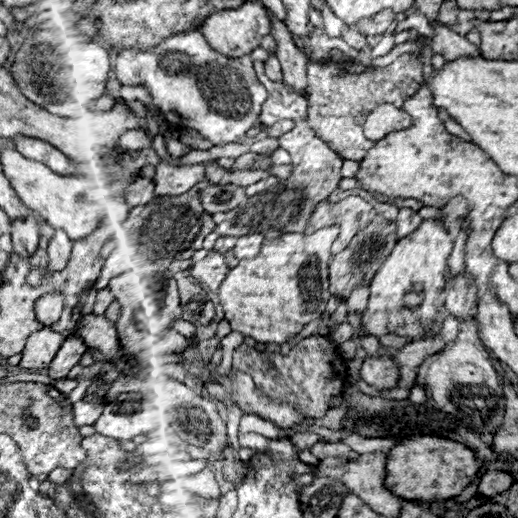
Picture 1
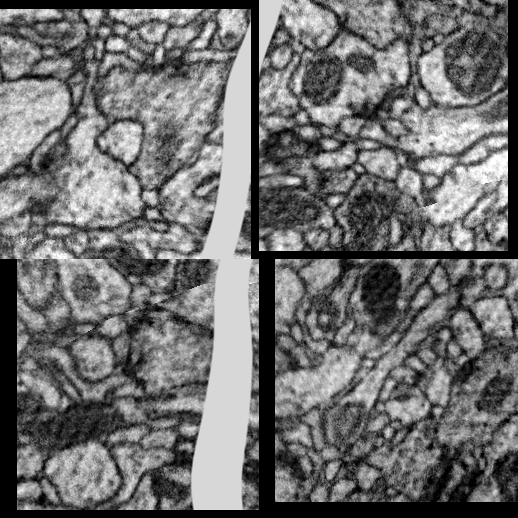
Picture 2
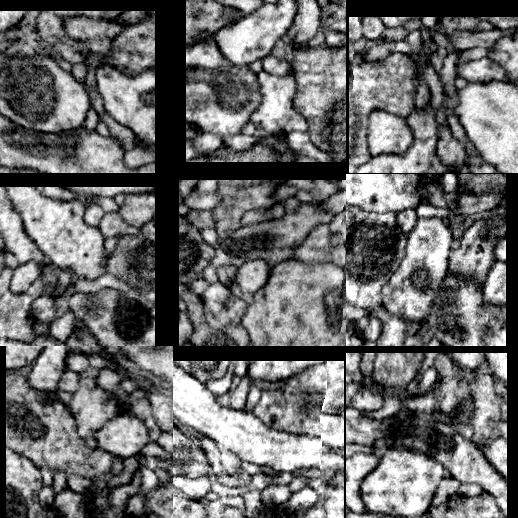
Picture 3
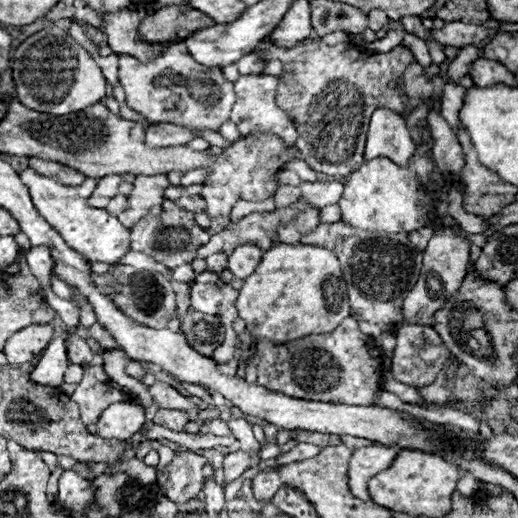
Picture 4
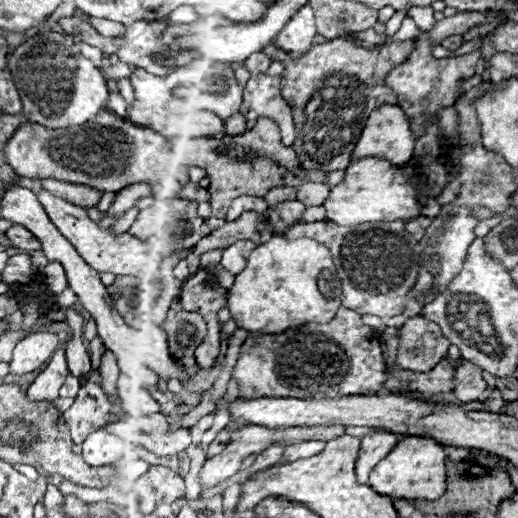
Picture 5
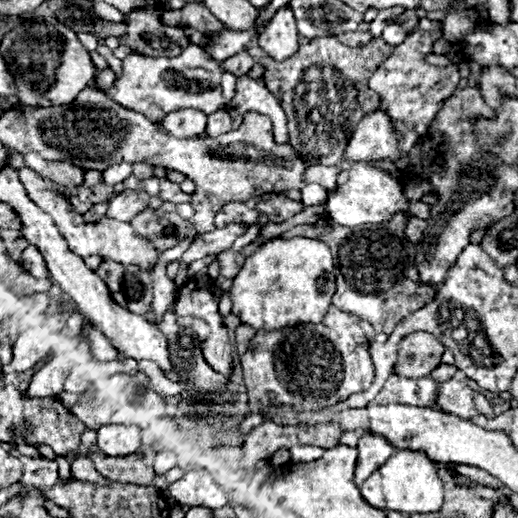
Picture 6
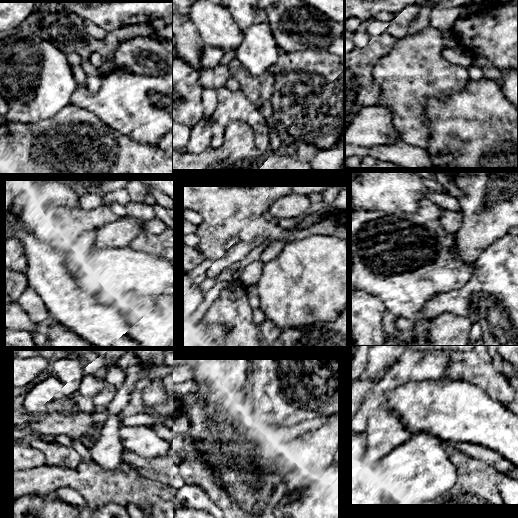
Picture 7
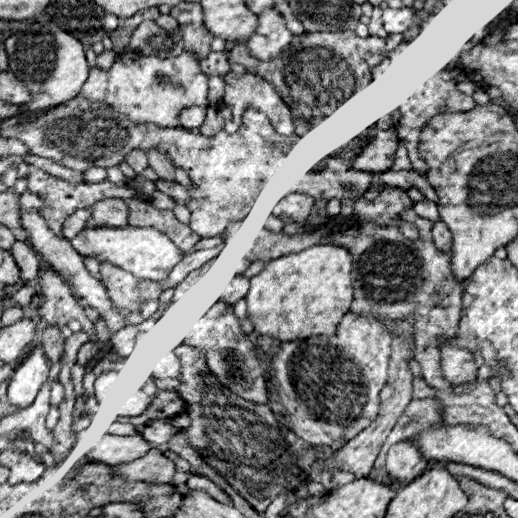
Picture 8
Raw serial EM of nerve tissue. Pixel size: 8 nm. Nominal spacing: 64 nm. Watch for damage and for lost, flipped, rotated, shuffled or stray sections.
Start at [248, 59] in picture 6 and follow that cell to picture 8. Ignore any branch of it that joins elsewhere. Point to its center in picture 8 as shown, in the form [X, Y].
[218, 63]

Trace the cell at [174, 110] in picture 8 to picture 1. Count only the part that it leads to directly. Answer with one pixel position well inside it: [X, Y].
[219, 95]

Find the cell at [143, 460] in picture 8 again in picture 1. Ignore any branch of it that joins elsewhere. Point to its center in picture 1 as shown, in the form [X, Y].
[33, 412]

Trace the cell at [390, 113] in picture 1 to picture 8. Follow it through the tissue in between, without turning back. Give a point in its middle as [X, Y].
[380, 157]

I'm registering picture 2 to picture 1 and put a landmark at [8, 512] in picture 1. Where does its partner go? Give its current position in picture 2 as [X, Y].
[510, 490]

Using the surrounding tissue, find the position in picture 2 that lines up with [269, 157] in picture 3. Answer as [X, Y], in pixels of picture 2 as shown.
[282, 147]

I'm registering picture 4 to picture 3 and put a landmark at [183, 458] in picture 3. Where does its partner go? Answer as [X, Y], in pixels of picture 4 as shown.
[188, 416]

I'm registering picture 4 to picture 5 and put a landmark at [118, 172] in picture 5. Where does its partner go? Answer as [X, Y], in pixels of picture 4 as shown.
[104, 159]

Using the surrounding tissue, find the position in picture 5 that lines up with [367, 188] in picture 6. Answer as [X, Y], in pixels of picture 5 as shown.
[365, 189]

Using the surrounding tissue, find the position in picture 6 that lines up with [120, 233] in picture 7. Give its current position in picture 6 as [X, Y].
[124, 209]

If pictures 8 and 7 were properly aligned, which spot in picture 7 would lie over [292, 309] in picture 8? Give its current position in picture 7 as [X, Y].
[299, 296]

